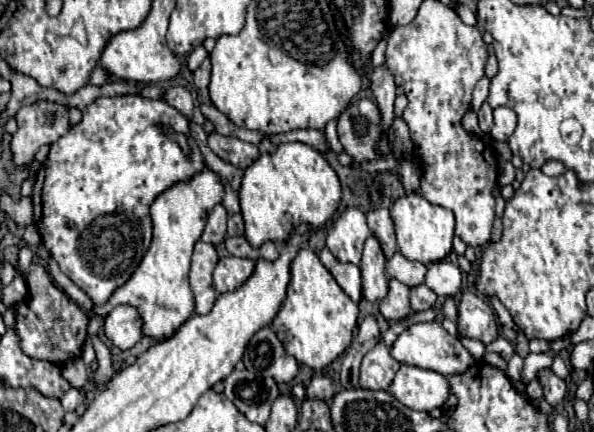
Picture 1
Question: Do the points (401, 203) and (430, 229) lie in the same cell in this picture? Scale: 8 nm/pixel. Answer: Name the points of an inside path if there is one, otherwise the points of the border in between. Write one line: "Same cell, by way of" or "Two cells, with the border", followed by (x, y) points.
Same cell, by way of (421, 231)

